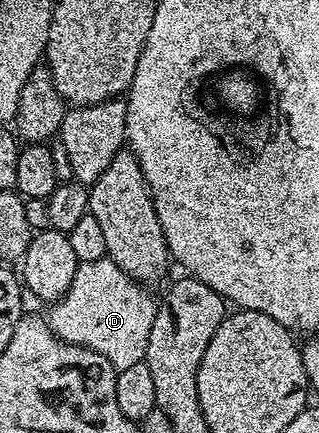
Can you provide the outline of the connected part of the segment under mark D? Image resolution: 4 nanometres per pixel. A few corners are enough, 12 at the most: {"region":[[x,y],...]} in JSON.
{"region":[[108,257],[78,263],[48,308],[65,343],[122,371],[159,306]]}

